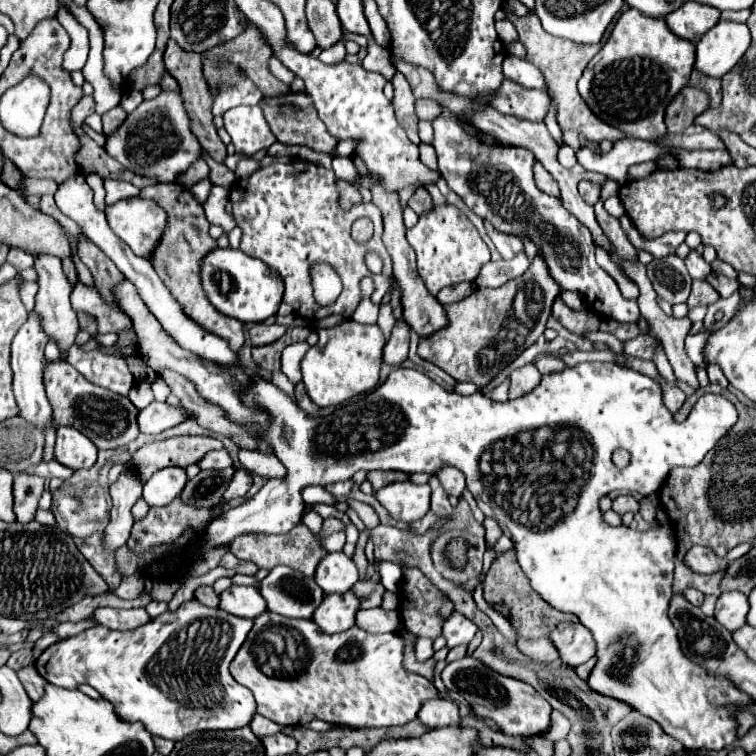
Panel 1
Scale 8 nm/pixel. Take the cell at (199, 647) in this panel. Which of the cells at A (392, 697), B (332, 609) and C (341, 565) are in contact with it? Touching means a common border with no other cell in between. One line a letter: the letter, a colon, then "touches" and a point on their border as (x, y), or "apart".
A: touches (234, 678)
B: apart
C: apart

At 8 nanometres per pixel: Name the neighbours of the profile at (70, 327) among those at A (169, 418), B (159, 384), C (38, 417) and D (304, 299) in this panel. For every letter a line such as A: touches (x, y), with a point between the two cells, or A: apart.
A: apart
B: apart
C: touches (41, 325)
D: apart

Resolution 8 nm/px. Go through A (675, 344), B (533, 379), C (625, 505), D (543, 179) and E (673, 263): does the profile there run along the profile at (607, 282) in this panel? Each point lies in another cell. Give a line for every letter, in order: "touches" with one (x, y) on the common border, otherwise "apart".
A: touches (638, 307)
B: apart
C: apart
D: touches (537, 185)
E: apart

